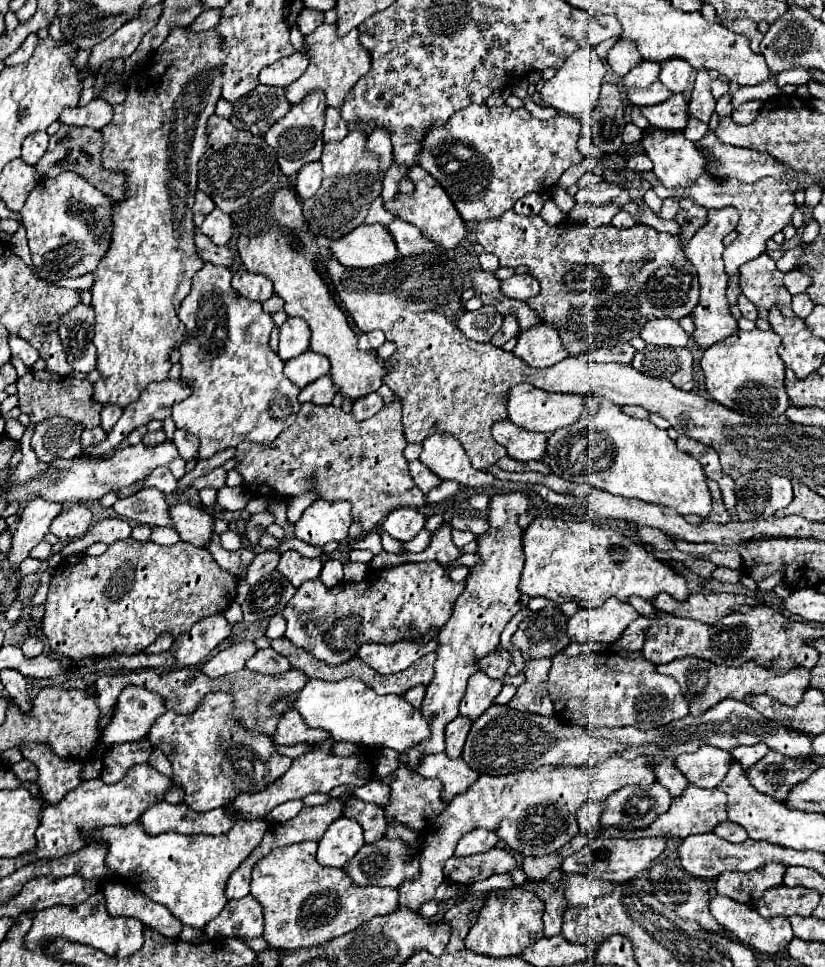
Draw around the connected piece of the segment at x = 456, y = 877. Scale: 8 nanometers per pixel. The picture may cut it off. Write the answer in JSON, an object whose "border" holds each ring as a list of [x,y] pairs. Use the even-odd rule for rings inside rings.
{"border":[[[498,846],[494,850],[488,850],[486,854],[450,858],[444,866],[444,876],[456,884],[472,884],[472,882],[490,878],[492,874],[502,874],[502,872],[508,872],[514,884],[526,882],[524,870],[522,866],[518,866],[514,854]]]}

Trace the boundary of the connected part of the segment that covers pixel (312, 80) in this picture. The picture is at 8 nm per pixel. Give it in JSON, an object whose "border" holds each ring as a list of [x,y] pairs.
{"border":[[[322,24],[314,30],[314,34],[308,34],[304,38],[310,48],[310,52],[308,52],[310,64],[308,64],[308,70],[286,88],[286,98],[290,100],[290,104],[298,104],[302,98],[306,98],[306,94],[320,88],[326,92],[328,106],[340,108],[344,104],[346,94],[370,70],[370,52],[364,46],[360,46],[358,30],[352,30],[344,38],[338,36],[336,30],[338,30],[338,24]]]}

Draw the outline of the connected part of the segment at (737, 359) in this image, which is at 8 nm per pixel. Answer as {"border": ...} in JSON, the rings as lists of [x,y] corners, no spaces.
{"border":[[[736,330],[732,336],[710,346],[702,356],[702,370],[706,376],[706,392],[722,406],[752,418],[780,416],[790,406],[784,390],[784,362],[778,356],[780,336],[772,330]]]}

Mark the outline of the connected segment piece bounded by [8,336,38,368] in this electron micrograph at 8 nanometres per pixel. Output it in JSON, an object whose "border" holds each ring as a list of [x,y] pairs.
{"border":[[[10,336],[8,344],[10,344],[12,354],[18,356],[28,368],[32,368],[32,364],[38,360],[38,352],[36,352],[28,342],[24,342],[22,338],[18,338],[18,336]]]}

